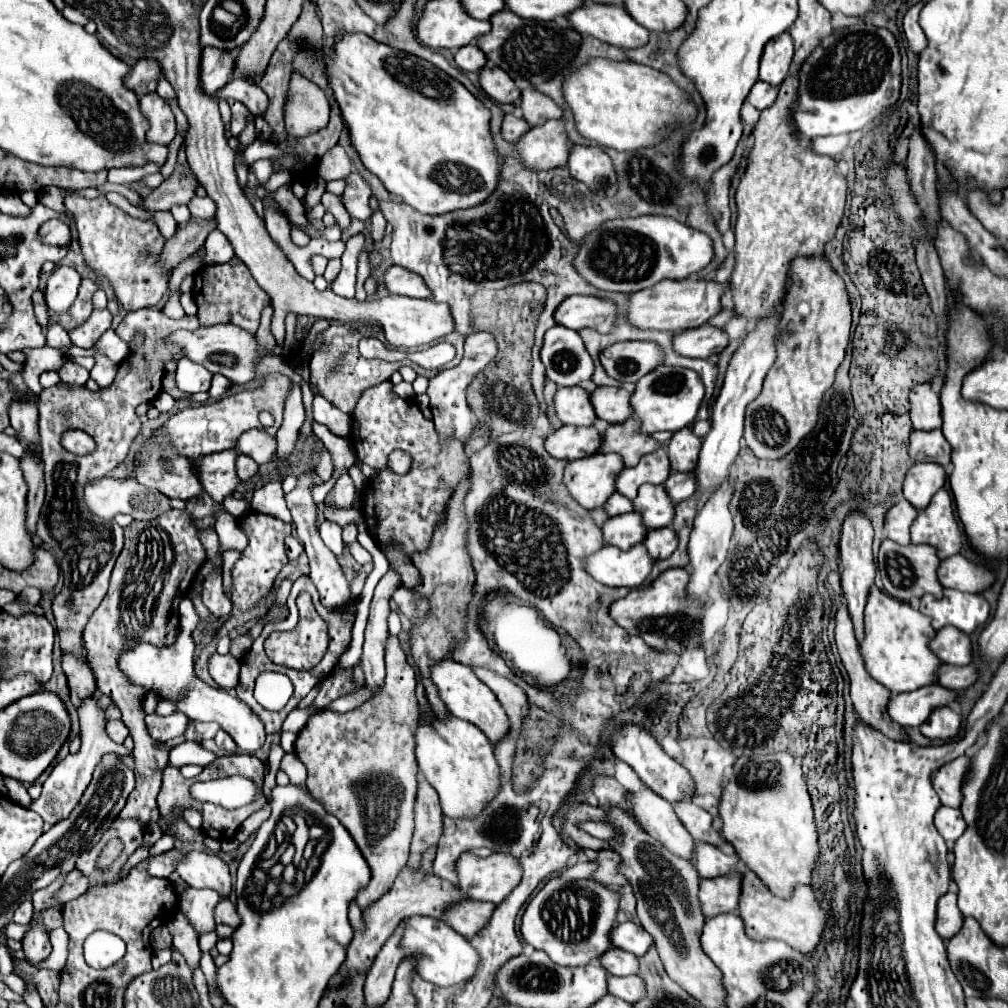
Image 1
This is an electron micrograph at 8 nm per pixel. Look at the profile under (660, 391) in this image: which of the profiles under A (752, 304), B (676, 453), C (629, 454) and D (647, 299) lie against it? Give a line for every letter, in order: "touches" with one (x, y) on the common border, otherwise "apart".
A: apart
B: touches (681, 428)
C: touches (638, 427)
D: apart

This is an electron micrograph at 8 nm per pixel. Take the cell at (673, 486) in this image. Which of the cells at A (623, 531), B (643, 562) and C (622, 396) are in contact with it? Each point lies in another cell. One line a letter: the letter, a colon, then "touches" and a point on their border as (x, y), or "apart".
A: apart
B: apart
C: apart

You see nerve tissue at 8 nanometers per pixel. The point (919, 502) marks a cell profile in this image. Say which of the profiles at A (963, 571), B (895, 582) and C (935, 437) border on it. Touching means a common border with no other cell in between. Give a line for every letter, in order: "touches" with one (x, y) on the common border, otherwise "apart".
A: apart
B: apart
C: touches (930, 462)

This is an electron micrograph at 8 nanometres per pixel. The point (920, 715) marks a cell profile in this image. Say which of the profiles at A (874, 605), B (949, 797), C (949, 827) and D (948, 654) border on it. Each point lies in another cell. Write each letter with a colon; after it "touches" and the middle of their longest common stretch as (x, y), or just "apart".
A: touches (913, 690)
B: apart
C: apart
D: apart

